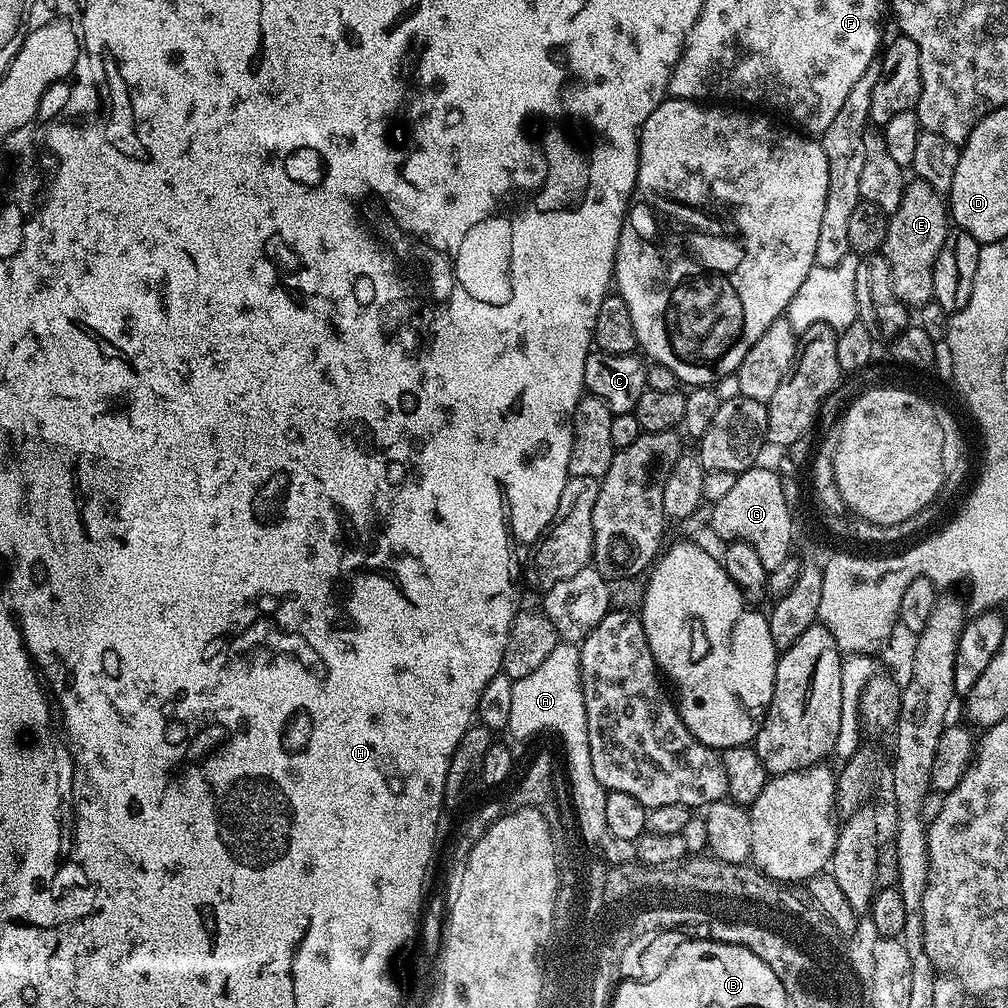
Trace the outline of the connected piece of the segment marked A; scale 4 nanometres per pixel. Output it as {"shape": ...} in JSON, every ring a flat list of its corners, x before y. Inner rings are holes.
{"shape":[[557,650,533,670,526,678,513,680,514,695,510,705,510,722,507,731,512,732,516,740,524,740,535,732,557,732,564,743,563,755,572,761,572,774,576,792,573,794,573,806,577,808,575,818,583,829,594,824,586,836,598,838,600,830,608,830,606,826,606,798,608,789,594,778,594,762,590,762,590,738,586,730,586,706,582,698,582,682,580,681,580,653,576,650,563,652]]}

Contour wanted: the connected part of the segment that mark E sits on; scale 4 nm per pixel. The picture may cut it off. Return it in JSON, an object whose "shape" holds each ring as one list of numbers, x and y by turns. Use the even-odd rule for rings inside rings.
{"shape":[[909,179,904,186,902,202,898,202,898,210,890,213,886,242,882,254,890,266,890,282,894,286,894,294,909,310,919,310,924,304,933,301,934,294,934,262,938,262,938,250,942,250,942,242,946,242,946,234,950,230,950,212,941,193,935,192,925,180]]}

